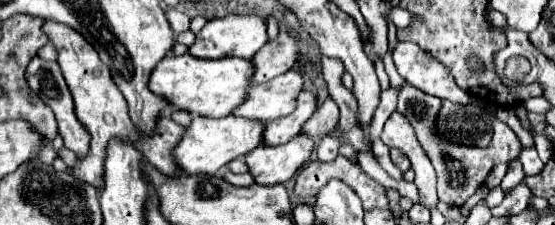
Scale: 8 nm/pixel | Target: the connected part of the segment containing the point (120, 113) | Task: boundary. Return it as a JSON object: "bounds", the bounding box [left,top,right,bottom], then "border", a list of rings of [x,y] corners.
{"bounds":[44,21,134,187],"border":[[[46,21],[44,27],[46,27],[44,31],[48,33],[48,37],[52,39],[52,43],[58,49],[58,65],[60,65],[60,69],[64,73],[64,79],[66,79],[70,91],[72,91],[74,105],[76,105],[76,117],[92,137],[88,155],[78,157],[78,163],[70,171],[82,183],[102,187],[102,183],[104,183],[104,159],[106,159],[108,141],[112,137],[128,139],[134,131],[134,123],[130,121],[130,115],[128,115],[128,103],[122,97],[116,83],[112,81],[110,71],[106,69],[106,65],[102,65],[98,53],[94,53],[94,49],[90,49],[90,45],[86,45],[86,41],[82,41],[80,33],[74,33],[74,29],[70,29],[68,25],[56,23],[56,21]]]}

